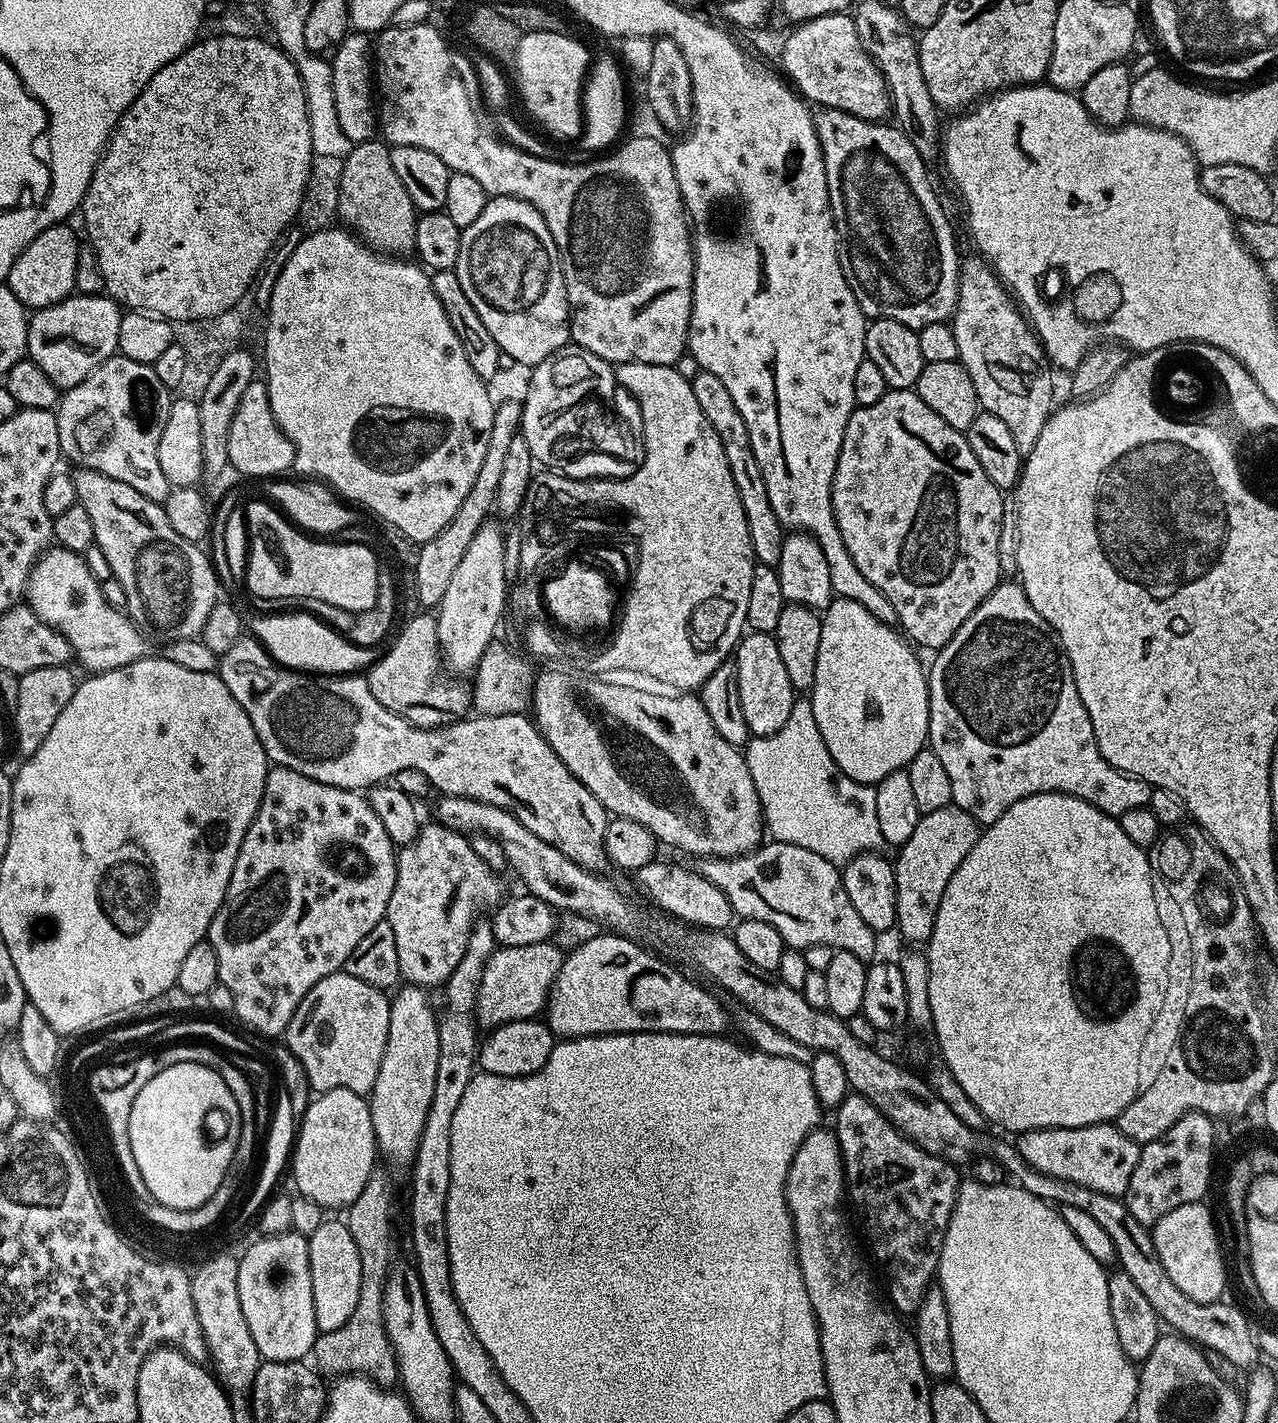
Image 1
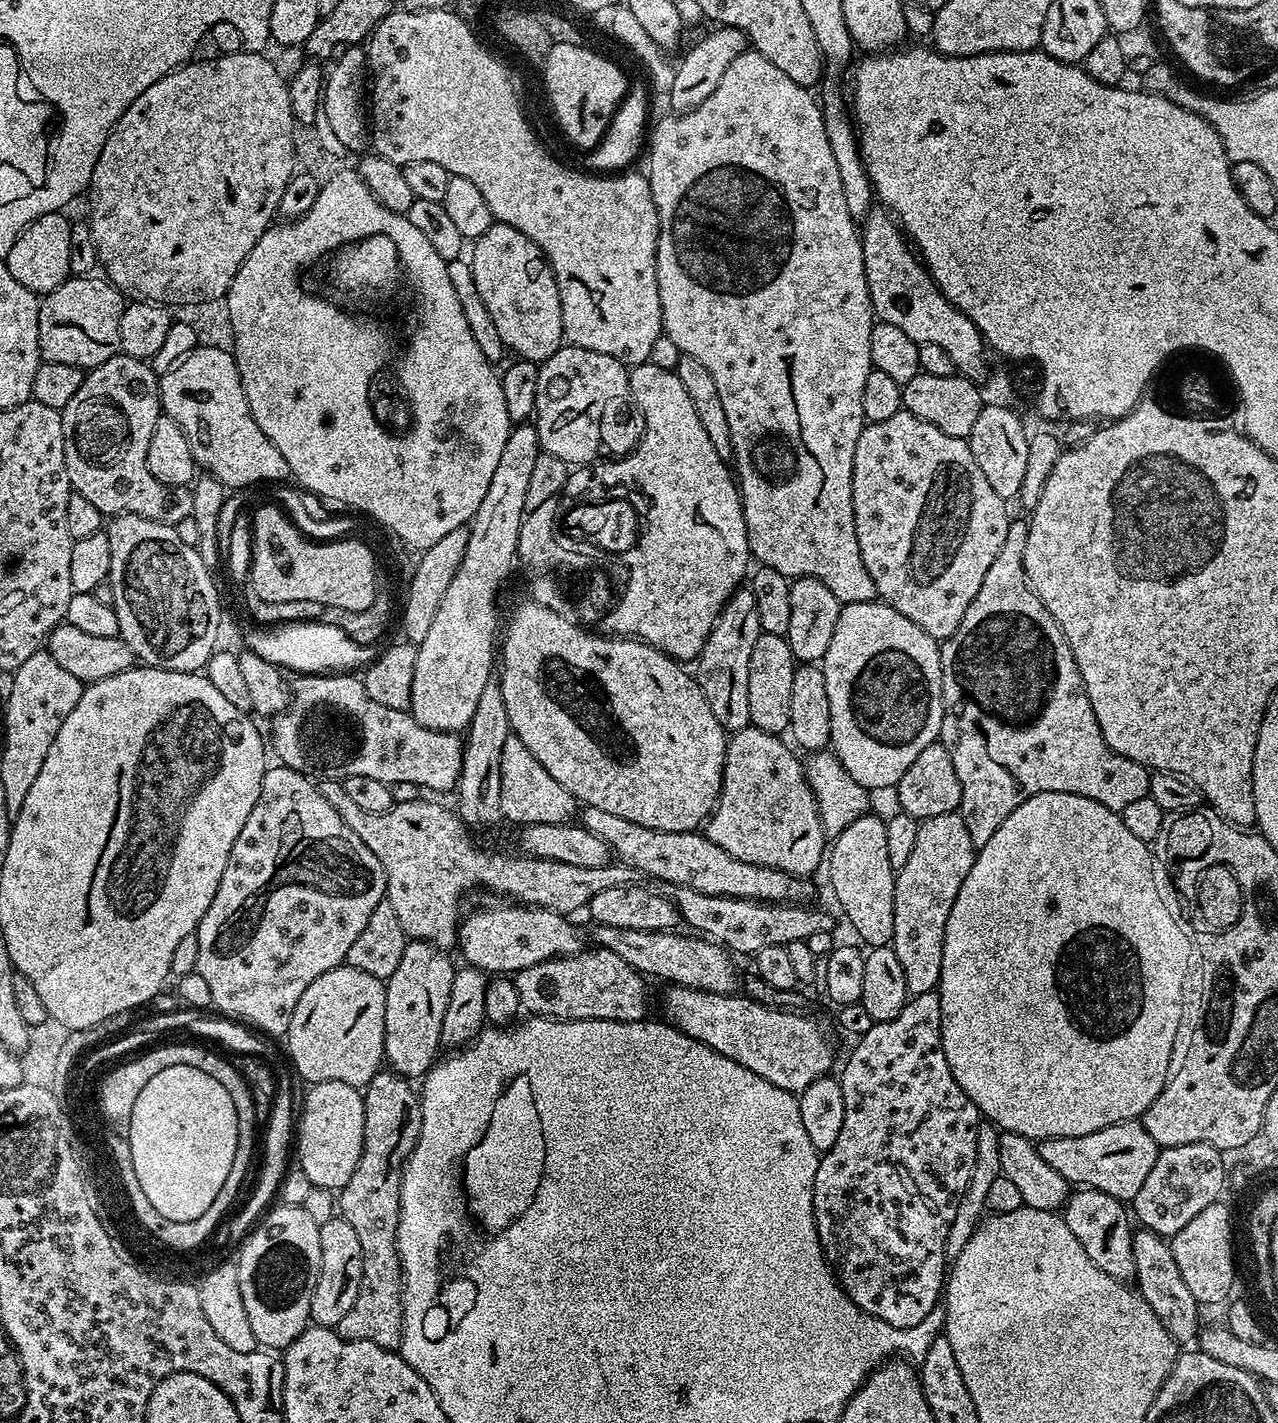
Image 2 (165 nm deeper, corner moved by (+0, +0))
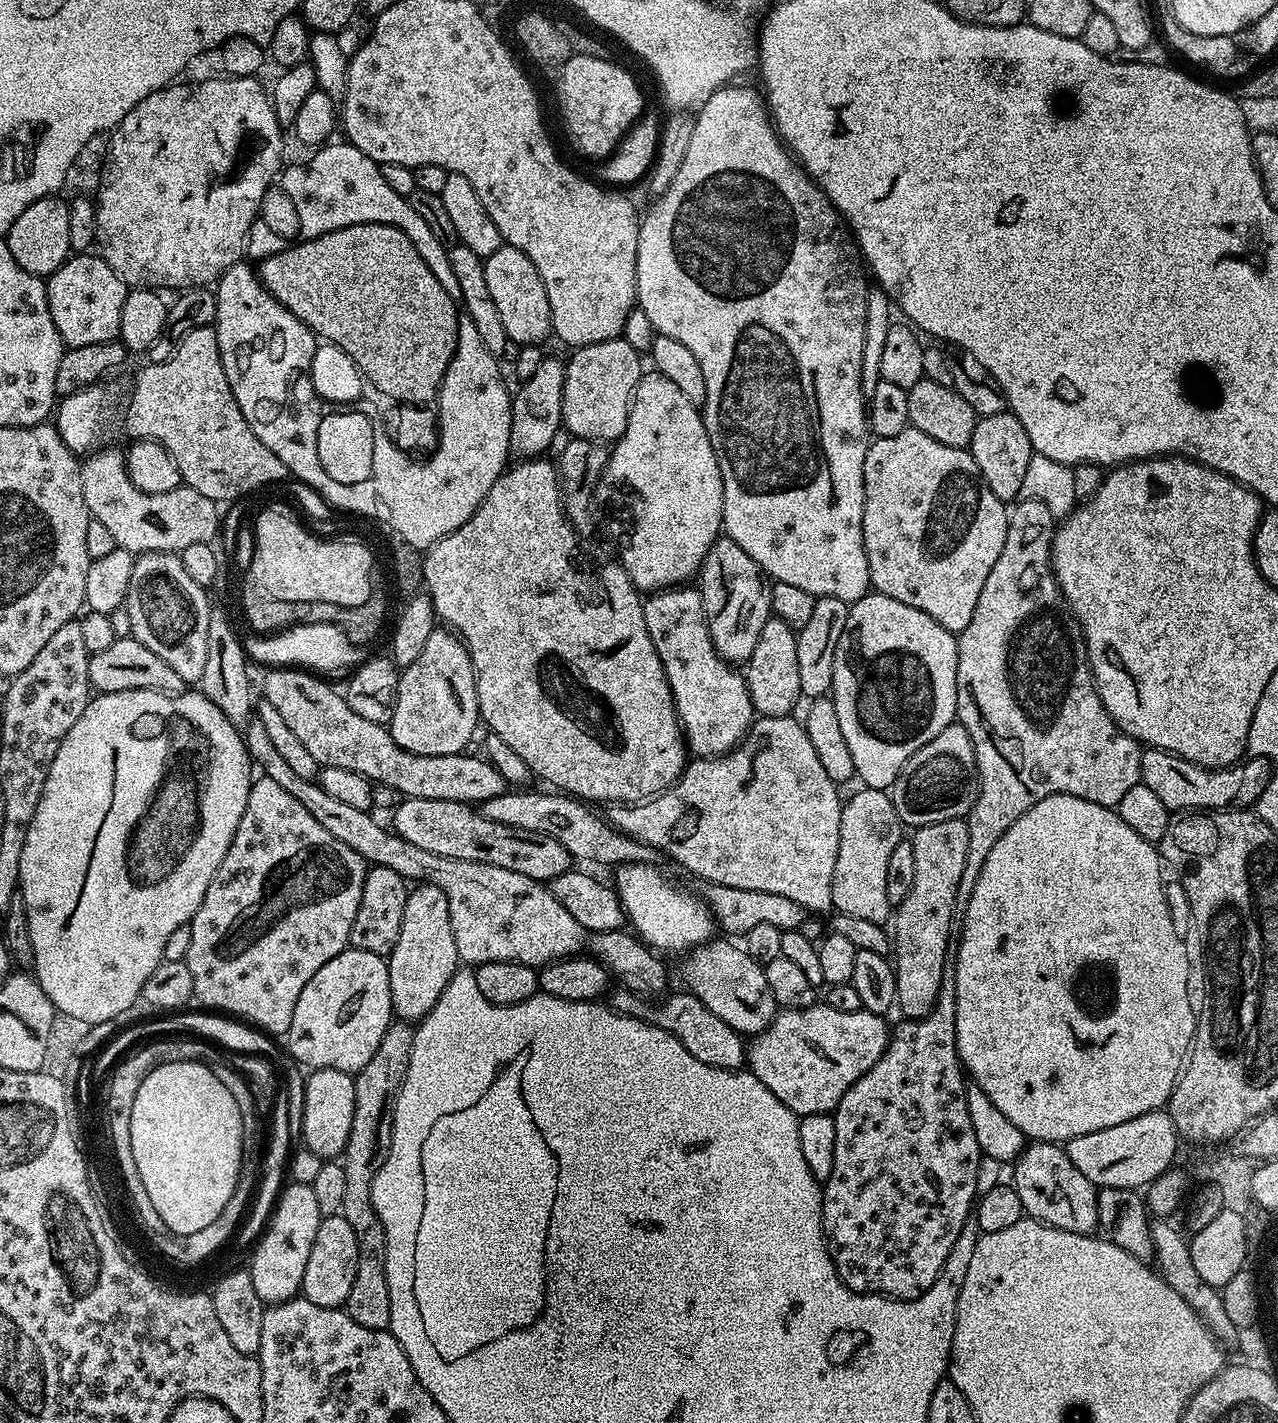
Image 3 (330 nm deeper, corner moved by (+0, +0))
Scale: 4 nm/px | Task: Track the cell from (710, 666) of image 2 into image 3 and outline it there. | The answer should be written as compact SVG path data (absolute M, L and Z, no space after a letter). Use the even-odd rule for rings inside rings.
M727 538L716 540L698 573L698 587L708 616L710 638L718 654L733 666L747 665L750 654L754 654L758 634L762 634L762 626L772 616L772 589L758 562L738 542Z

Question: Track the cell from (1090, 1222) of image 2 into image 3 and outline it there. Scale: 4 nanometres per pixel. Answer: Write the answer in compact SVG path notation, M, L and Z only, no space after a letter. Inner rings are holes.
M1051 1140L1029 1143L1019 1153L1010 1183L1018 1198L1022 1198L1025 1213L1033 1220L1041 1220L1052 1228L1065 1228L1083 1236L1095 1233L1099 1225L1097 1187L1079 1172L1070 1161L1067 1151Z

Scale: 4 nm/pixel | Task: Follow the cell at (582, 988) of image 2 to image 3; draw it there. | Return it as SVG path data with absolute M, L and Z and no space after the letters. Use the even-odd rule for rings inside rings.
M623 986L617 987L617 989L610 1001L613 1012L646 1020L649 1024L674 1034L674 1038L678 1038L682 1042L682 1046L686 1046L686 1050L690 1050L690 1054L694 1054L694 1058L698 1058L698 1062L706 1062L706 1066L733 1070L745 1067L745 1037L730 1026L726 1026L726 1022L722 1022L722 1018L718 1018L718 1014L706 1010L706 1006L702 1006L700 999L691 992L681 990L681 992L674 993L675 991L673 991L671 994L665 995L659 1002L649 1002L645 997L630 992Z

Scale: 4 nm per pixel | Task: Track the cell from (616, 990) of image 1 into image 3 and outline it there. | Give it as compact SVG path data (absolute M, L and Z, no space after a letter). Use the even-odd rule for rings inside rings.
M823 1002L811 1004L809 1008L785 1008L777 1011L772 1024L756 1036L751 1037L746 1048L747 1067L756 1075L758 1082L784 1103L795 1116L810 1114L835 1113L838 1102L842 1102L842 1094L882 1058L888 1045L890 1024L884 1016L876 1016L872 1012L858 1011L854 1014L842 1014L838 1010L830 1010Z

